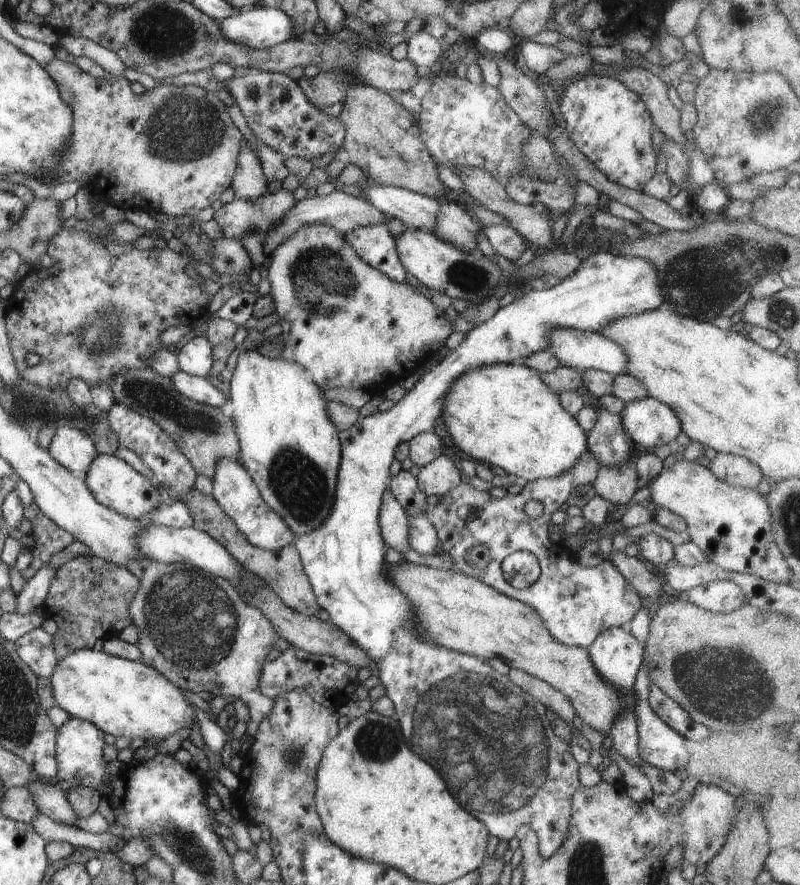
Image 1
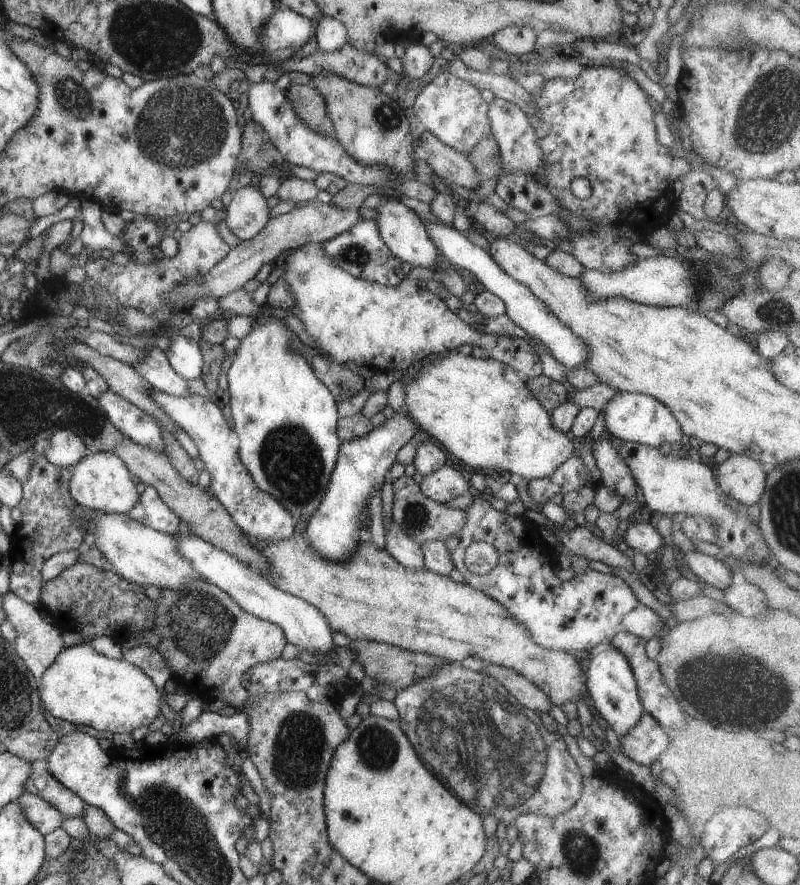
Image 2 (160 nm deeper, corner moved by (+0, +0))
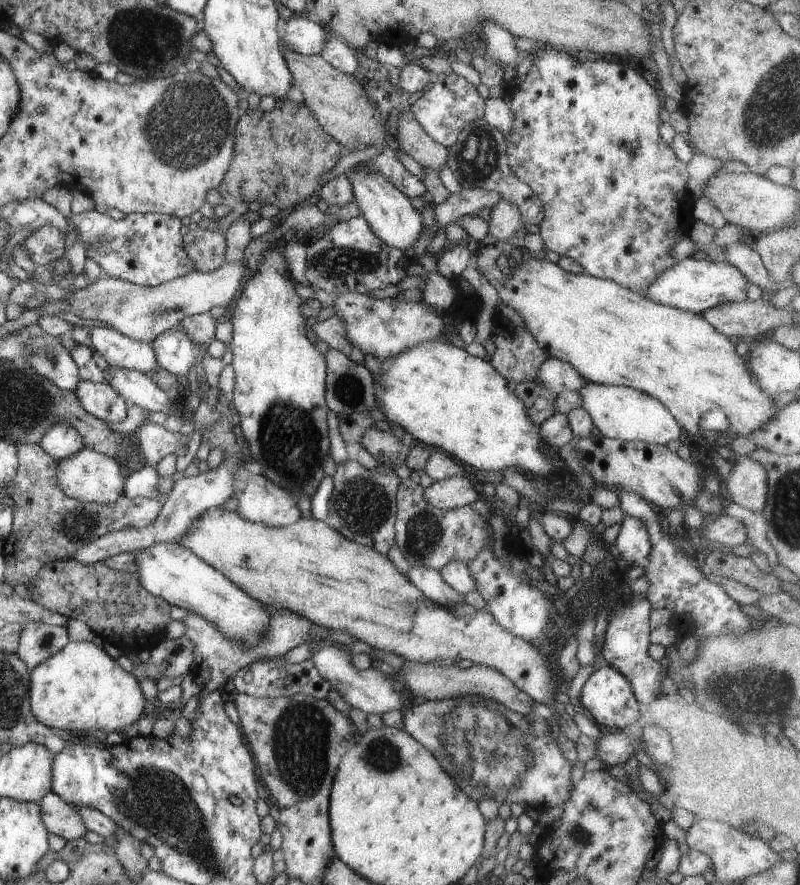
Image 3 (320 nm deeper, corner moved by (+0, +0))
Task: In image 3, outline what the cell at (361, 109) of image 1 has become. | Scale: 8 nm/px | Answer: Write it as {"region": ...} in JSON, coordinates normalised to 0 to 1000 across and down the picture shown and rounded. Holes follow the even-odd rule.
{"region":[[[351,53],[353,66],[364,84],[369,106],[391,127],[399,144],[436,172],[481,163],[483,131],[478,131],[451,95],[439,85],[421,81],[399,62],[374,62]]]}

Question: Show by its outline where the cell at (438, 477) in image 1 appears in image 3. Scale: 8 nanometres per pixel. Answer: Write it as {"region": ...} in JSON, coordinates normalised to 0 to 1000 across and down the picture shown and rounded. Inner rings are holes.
{"region":[[[578,537],[540,544],[534,551],[528,554],[528,560],[538,572],[548,576],[588,572],[596,565],[596,558],[591,554],[589,545]]]}

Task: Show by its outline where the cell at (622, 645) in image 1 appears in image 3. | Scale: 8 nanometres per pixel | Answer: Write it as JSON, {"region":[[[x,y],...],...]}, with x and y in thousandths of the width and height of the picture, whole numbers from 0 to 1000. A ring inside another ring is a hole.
{"region":[[[759,748],[734,766],[726,777],[725,793],[733,802],[736,802],[739,814],[749,823],[778,825],[799,811],[798,794],[789,781],[786,768]]]}

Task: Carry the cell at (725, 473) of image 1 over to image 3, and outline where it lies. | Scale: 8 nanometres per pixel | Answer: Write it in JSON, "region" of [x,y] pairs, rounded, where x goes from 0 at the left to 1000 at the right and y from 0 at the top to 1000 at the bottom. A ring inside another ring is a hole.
{"region":[[[934,515],[919,516],[915,530],[903,542],[915,567],[940,579],[951,580],[959,557],[954,527]]]}

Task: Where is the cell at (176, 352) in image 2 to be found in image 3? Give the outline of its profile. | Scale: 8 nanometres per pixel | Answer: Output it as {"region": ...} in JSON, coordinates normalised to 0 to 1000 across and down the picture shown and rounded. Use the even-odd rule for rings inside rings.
{"region":[[[219,371],[206,373],[188,389],[200,417],[216,425],[231,424],[239,414],[244,414],[245,393],[228,374]]]}

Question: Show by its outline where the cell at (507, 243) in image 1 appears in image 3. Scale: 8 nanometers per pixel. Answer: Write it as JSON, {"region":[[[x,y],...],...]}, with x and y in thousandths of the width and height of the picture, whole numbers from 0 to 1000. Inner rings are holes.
{"region":[[[608,266],[596,273],[595,304],[621,329],[623,340],[641,348],[654,359],[658,373],[676,391],[684,403],[711,411],[731,431],[759,436],[785,437],[819,450],[846,475],[853,487],[876,493],[874,472],[879,466],[896,461],[909,470],[911,493],[936,493],[951,484],[969,466],[973,456],[948,435],[936,418],[933,402],[924,402],[911,382],[896,375],[874,355],[826,345],[796,329],[779,325],[769,319],[738,311],[705,307],[696,298],[686,297],[676,288],[659,290],[659,301],[641,310],[629,310],[621,301],[621,292],[634,276]]]}

